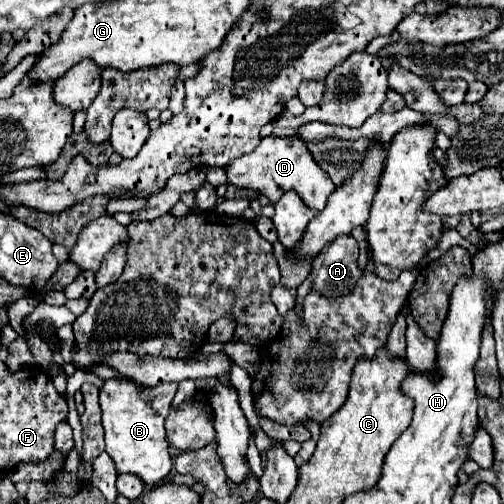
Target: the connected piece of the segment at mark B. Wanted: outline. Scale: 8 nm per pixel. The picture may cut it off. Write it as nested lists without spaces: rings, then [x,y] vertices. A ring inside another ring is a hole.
[[[128,378],[104,380],[100,390],[102,426],[106,432],[106,452],[116,462],[120,474],[136,474],[144,484],[154,486],[164,480],[172,470],[168,454],[168,440],[164,430],[164,418],[170,412],[170,402],[178,384],[160,384],[156,388],[140,388]]]

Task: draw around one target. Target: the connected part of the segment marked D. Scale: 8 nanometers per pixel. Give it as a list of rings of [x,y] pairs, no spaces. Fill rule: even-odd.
[[[292,136],[262,138],[250,154],[232,160],[232,164],[226,166],[226,174],[230,184],[258,190],[260,194],[266,194],[270,202],[278,202],[284,192],[296,190],[300,198],[314,210],[322,210],[328,196],[336,190],[332,180],[328,180],[328,176],[324,176],[324,170],[316,164],[316,160],[312,160],[312,154],[308,154],[306,144]]]

